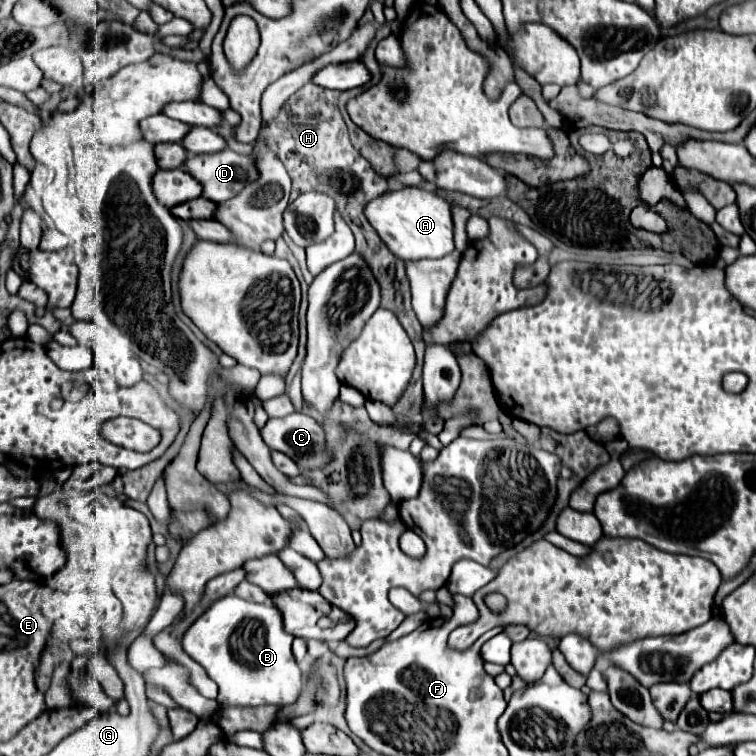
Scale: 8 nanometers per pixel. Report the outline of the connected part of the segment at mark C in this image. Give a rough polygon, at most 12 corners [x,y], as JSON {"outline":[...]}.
{"outline":[[309,415],[269,419],[269,449],[301,469],[329,463],[323,427]]}

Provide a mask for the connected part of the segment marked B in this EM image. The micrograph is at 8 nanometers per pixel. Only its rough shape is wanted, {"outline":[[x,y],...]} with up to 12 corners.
{"outline":[[225,595],[183,633],[219,705],[303,689],[277,605]]}

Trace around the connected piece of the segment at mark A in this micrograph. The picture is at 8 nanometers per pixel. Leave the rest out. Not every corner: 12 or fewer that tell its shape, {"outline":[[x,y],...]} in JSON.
{"outline":[[421,187],[365,215],[403,261],[455,251],[451,205]]}

